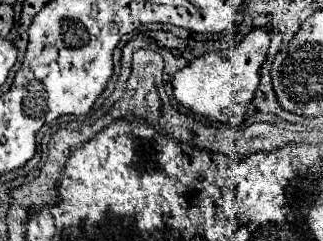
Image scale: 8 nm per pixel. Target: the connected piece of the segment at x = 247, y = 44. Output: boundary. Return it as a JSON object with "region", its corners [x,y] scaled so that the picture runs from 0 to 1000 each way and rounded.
{"region":[[[783,120],[771,145],[759,145],[740,195],[715,212],[641,220],[616,245],[598,245],[579,278],[567,278],[554,303],[536,311],[529,344],[536,344],[542,411],[598,469],[734,527],[740,510],[752,510],[765,436],[796,378],[802,303],[808,303],[808,270],[820,253],[833,178],[839,178],[833,137],[814,137],[814,120]]]}

